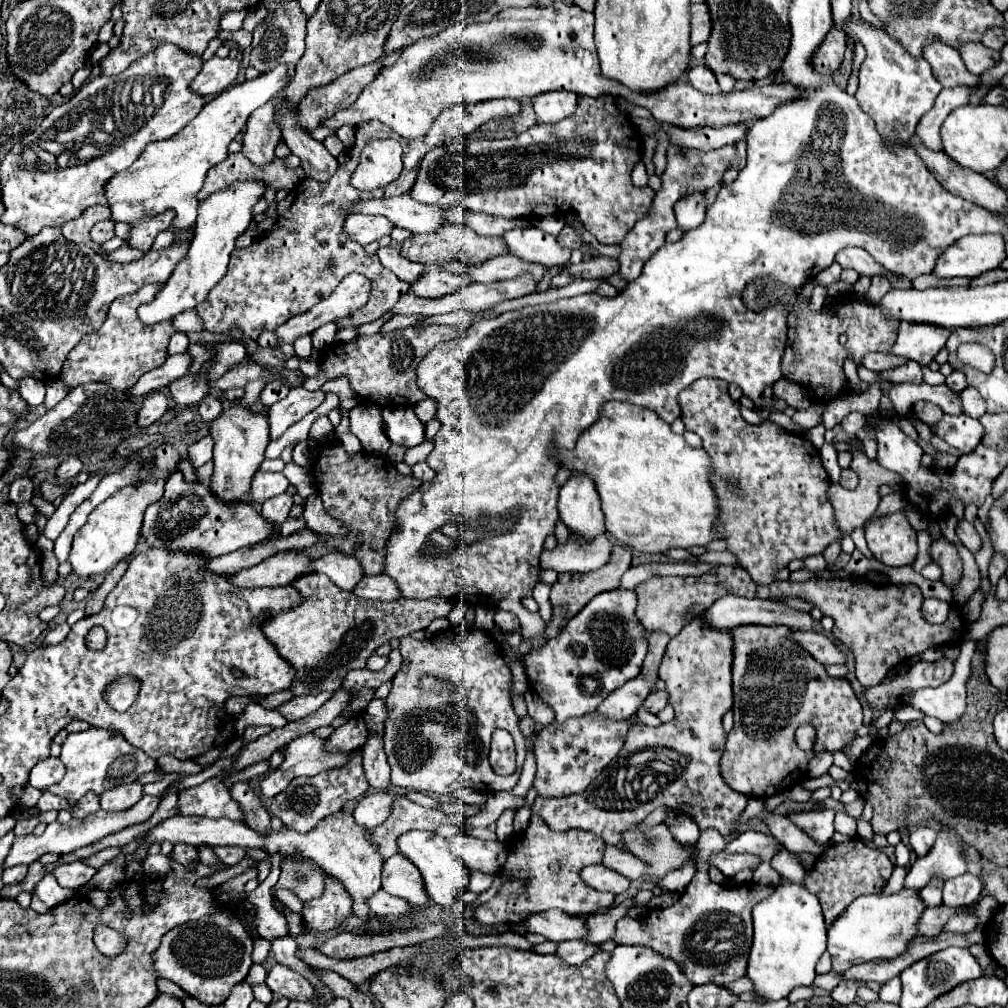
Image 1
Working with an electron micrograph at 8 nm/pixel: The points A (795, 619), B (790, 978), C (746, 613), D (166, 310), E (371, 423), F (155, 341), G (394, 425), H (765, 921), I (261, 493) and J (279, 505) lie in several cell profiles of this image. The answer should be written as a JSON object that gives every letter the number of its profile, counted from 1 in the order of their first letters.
{"A":1,"B":2,"C":1,"D":3,"E":4,"F":5,"G":6,"H":2,"I":7,"J":8}

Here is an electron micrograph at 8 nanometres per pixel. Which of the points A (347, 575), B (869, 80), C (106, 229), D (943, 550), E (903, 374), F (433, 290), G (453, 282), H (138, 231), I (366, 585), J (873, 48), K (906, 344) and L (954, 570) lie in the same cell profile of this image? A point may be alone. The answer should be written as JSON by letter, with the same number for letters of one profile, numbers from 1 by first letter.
{"A":1,"B":2,"C":3,"D":4,"E":5,"F":6,"G":6,"H":7,"I":8,"J":2,"K":9,"L":4}

